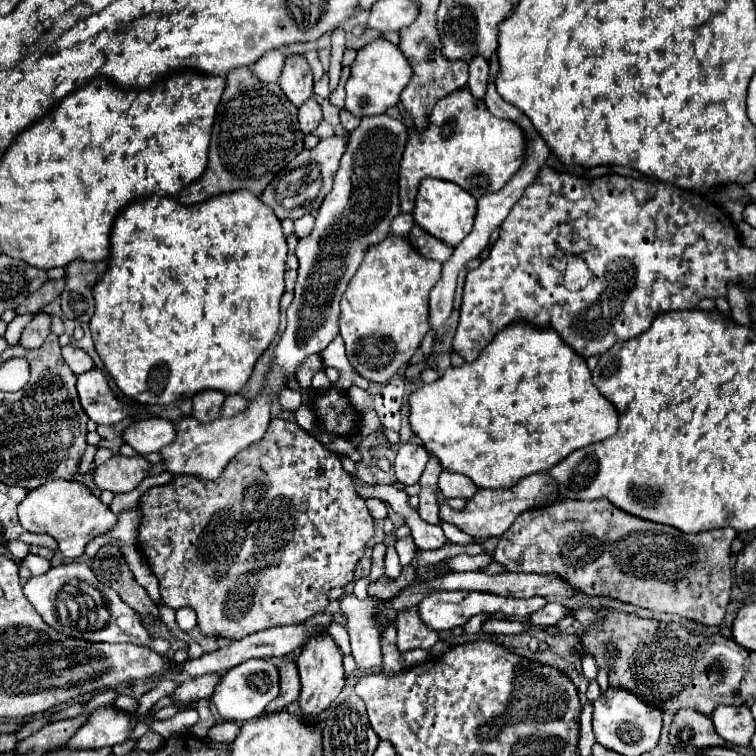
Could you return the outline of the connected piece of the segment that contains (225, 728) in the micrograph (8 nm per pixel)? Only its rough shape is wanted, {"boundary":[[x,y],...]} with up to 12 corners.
{"boundary":[[234,721],[216,723],[208,731],[210,741],[232,743],[240,731]]}

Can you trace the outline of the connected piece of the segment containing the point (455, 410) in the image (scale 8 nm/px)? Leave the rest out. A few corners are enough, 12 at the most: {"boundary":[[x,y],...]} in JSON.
{"boundary":[[512,323],[410,395],[442,469],[516,485],[612,437],[556,331]]}

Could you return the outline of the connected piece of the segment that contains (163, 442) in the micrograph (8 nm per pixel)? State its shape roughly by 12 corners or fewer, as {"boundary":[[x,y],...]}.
{"boundary":[[164,417],[136,421],[124,441],[140,455],[162,451],[176,439]]}

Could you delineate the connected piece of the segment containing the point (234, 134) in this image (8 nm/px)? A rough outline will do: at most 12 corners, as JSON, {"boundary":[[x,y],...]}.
{"boundary":[[226,75],[190,205],[260,195],[304,149],[278,83]]}

